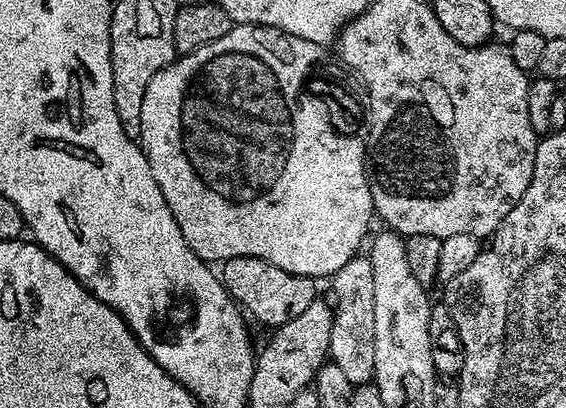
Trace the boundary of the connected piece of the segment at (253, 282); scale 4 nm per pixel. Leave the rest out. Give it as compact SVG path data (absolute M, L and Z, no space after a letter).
M256 256L229 258L222 261L221 268L223 286L232 300L252 321L255 319L261 324L268 324L268 329L271 330L297 318L297 314L302 314L308 306L313 306L317 298L316 281L312 277L281 270L281 266L273 266L268 260Z

